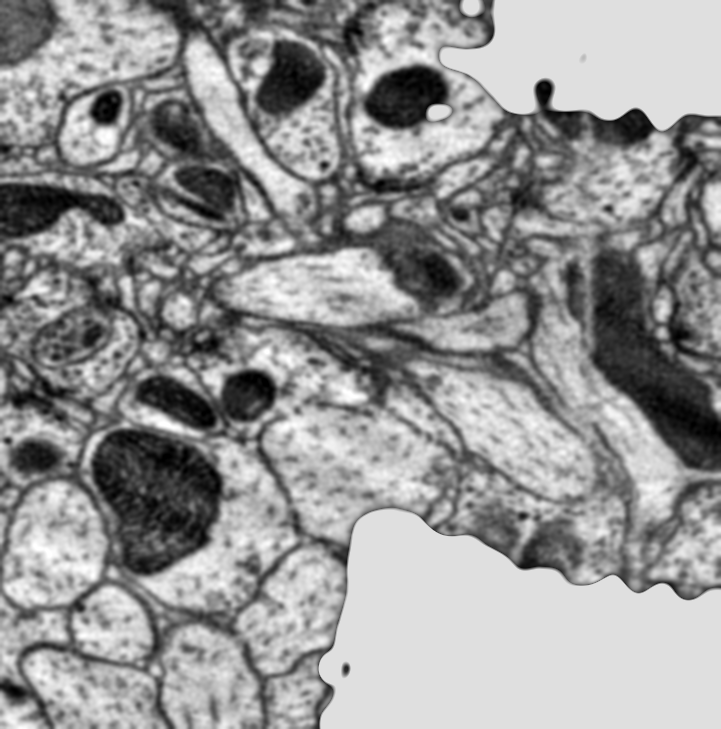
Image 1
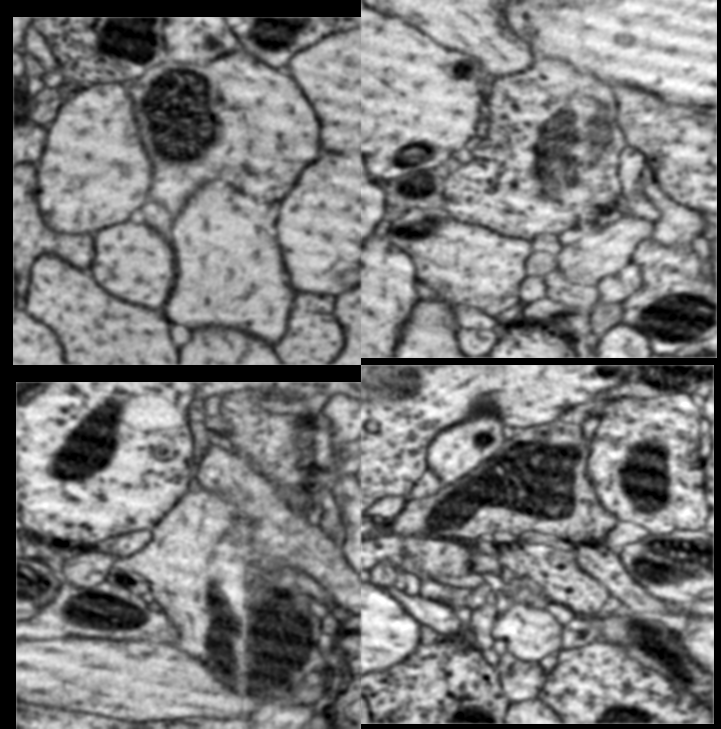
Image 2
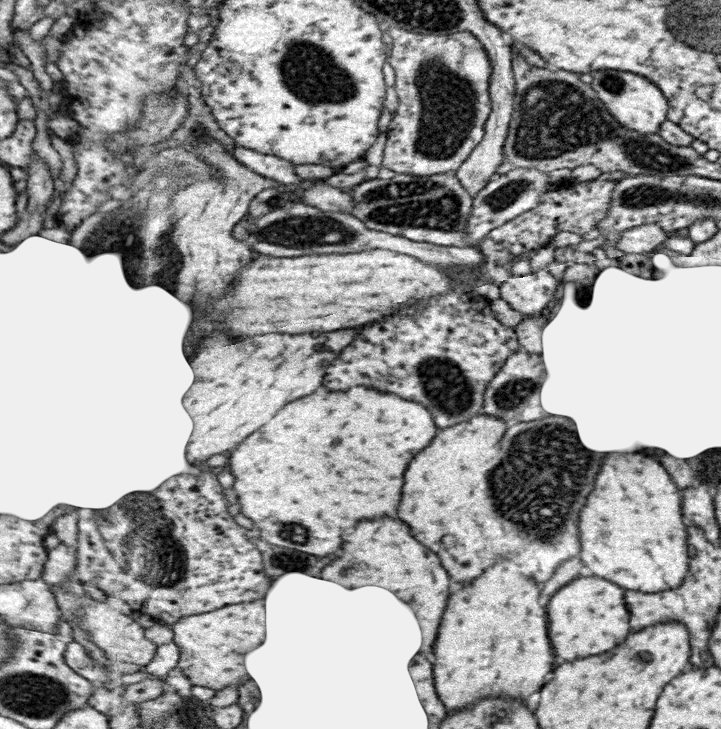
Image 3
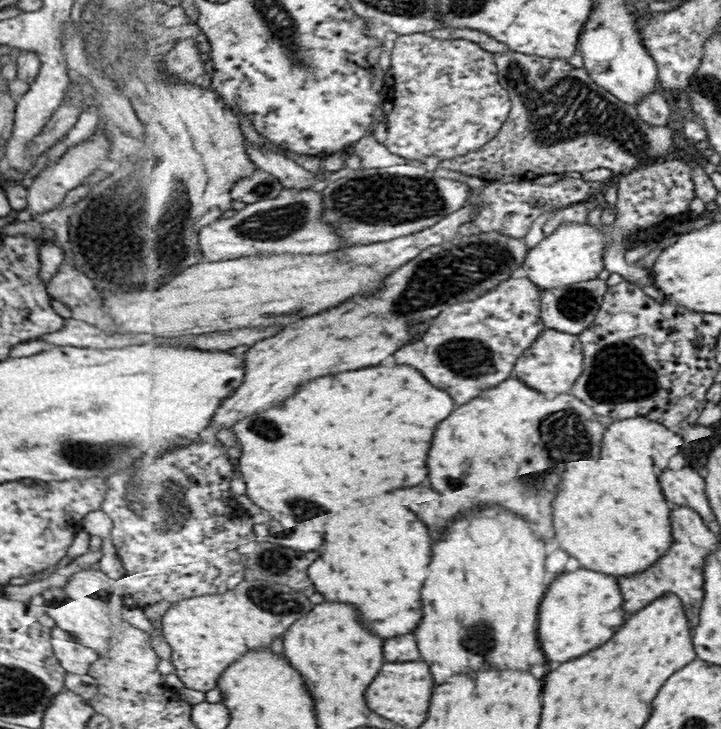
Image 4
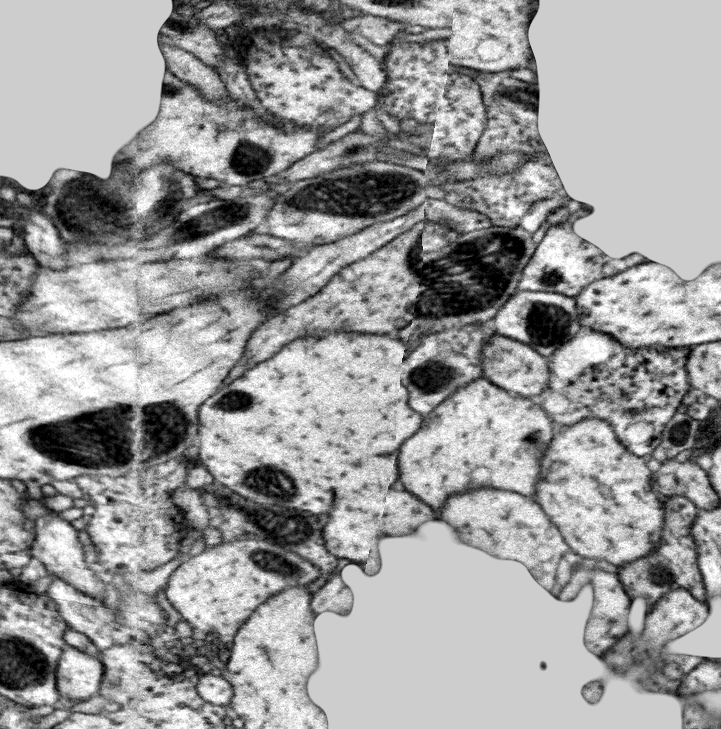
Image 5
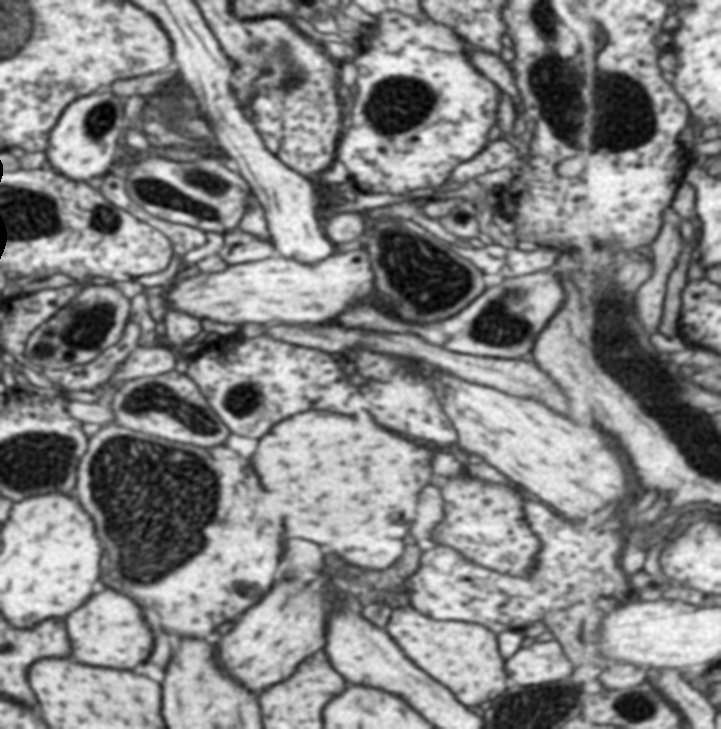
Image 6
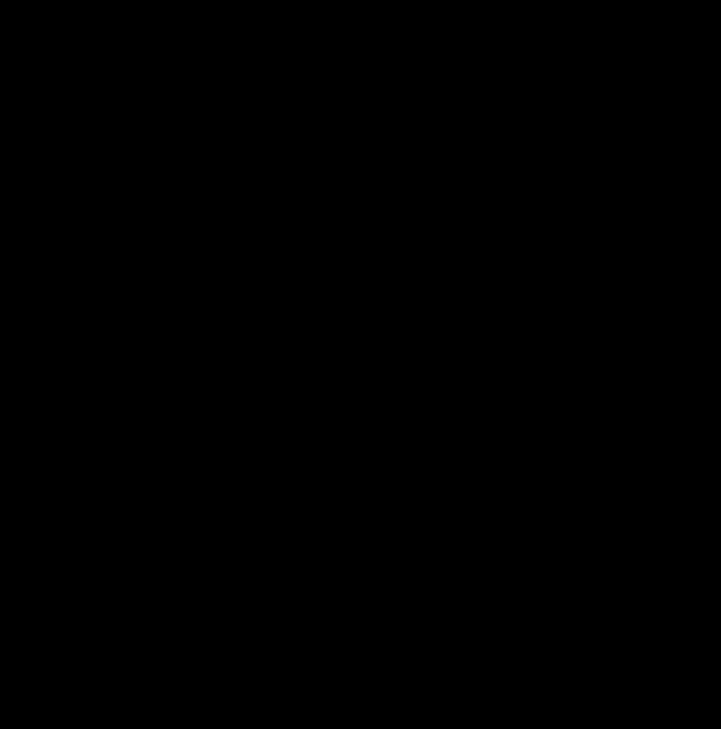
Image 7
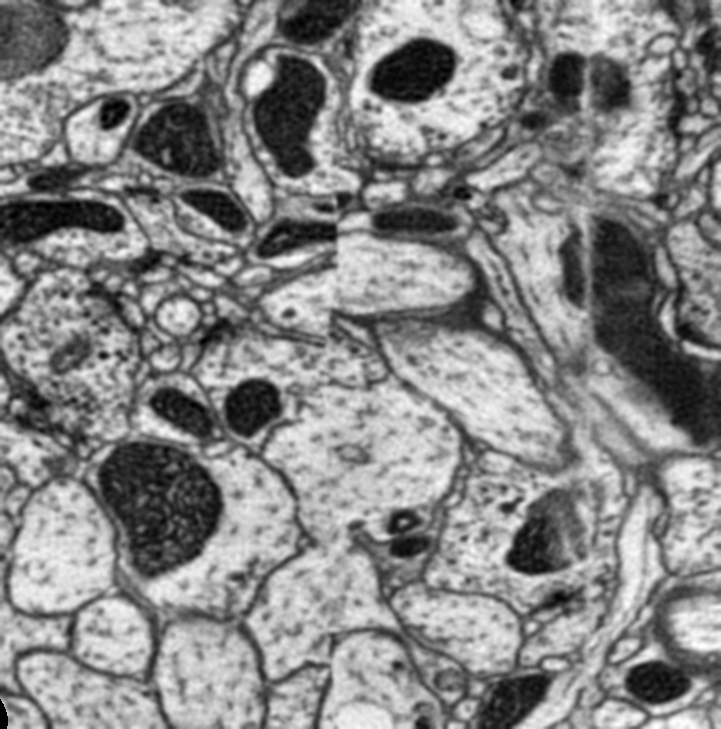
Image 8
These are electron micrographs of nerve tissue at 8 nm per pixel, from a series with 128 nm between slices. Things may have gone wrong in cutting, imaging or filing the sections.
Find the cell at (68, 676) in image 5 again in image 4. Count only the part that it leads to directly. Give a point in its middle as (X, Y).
(67, 717)

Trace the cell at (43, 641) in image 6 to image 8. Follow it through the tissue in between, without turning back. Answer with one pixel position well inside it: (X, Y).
(2, 634)

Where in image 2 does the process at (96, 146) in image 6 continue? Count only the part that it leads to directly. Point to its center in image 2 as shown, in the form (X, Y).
(453, 454)

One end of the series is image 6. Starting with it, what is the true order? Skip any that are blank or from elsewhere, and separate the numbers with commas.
6, 1, 8, 3, 2, 4, 5

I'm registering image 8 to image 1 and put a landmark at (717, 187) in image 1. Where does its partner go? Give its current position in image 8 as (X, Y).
(717, 171)

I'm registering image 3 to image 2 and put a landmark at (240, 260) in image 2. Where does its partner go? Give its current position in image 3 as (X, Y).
(477, 610)

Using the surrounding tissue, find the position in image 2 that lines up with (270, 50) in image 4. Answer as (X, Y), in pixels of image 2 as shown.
(122, 438)

